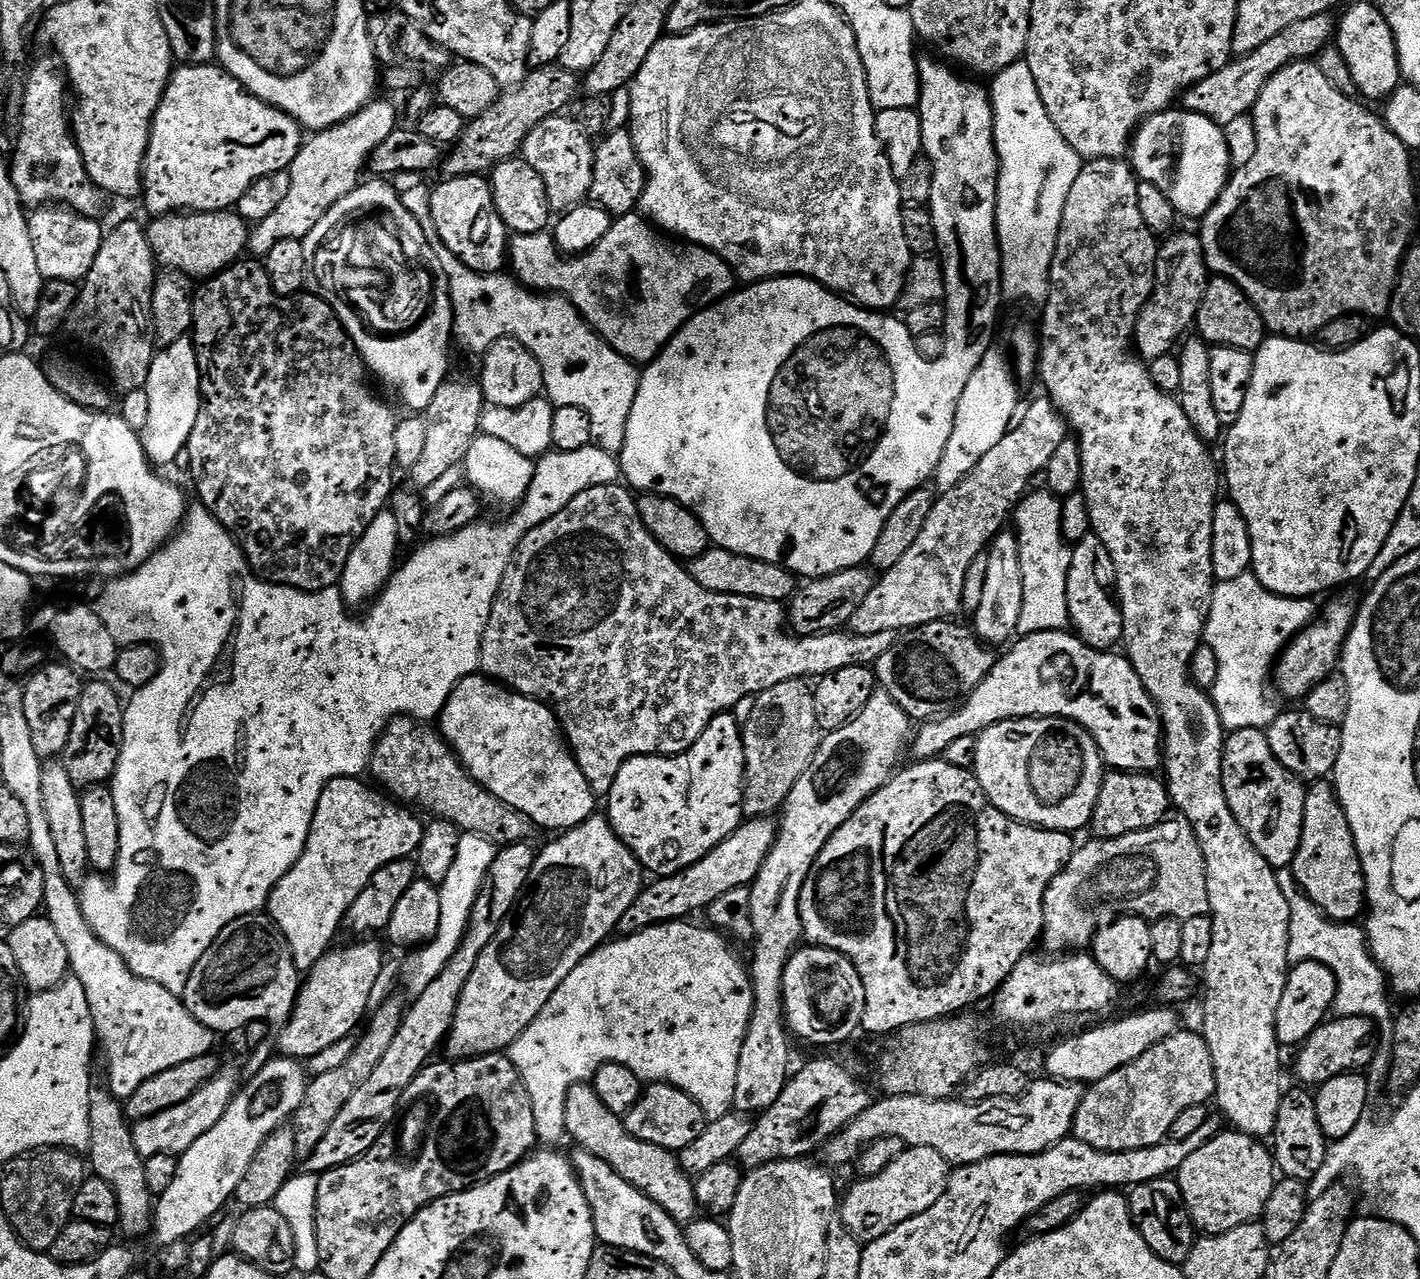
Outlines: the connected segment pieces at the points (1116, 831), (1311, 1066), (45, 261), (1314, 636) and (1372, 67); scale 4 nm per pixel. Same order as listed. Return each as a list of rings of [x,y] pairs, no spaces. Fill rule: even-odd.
[[[1109,771],[1100,781],[1098,802],[1092,811],[1091,835],[1098,840],[1113,840],[1161,824],[1169,815],[1170,797],[1167,783],[1156,779],[1160,778],[1143,772]]]
[[[1336,1016],[1320,1024],[1299,1047],[1296,1074],[1306,1086],[1319,1086],[1335,1076],[1365,1071],[1376,1054],[1378,1035],[1371,1017]]]
[[[40,210],[35,216],[31,225],[32,241],[36,243],[34,254],[44,279],[83,281],[94,266],[94,258],[98,258],[106,235],[105,229],[100,229],[101,221],[90,216],[80,216],[71,210]]]
[[[1352,590],[1333,595],[1333,600],[1325,608],[1323,605],[1316,619],[1303,628],[1280,653],[1274,665],[1274,688],[1279,695],[1281,692],[1288,700],[1303,701],[1310,694],[1310,690],[1318,686],[1318,682],[1322,682],[1341,667],[1344,643],[1348,641],[1358,611],[1358,596],[1356,600],[1355,594],[1348,591]]]
[[[1375,3],[1352,4],[1346,8],[1343,9],[1344,17],[1338,20],[1338,27],[1334,32],[1335,47],[1339,48],[1342,58],[1346,58],[1350,74],[1354,74],[1356,92],[1365,101],[1387,101],[1402,84],[1400,59],[1396,53],[1394,34]]]

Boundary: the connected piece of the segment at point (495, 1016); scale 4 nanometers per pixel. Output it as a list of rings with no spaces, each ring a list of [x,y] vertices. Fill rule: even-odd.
[[[593,814],[585,824],[579,824],[576,828],[567,829],[566,836],[568,836],[568,840],[556,840],[553,844],[548,844],[541,850],[540,857],[533,862],[532,868],[530,867],[528,882],[524,886],[522,895],[517,899],[515,909],[511,913],[510,918],[505,919],[501,923],[500,927],[496,929],[496,937],[482,950],[482,954],[478,958],[478,962],[462,990],[460,1001],[454,1014],[452,1029],[446,1037],[446,1049],[448,1048],[449,1054],[447,1055],[449,1057],[477,1057],[493,1051],[507,1049],[538,1018],[539,1012],[546,1006],[546,1002],[552,1000],[552,993],[556,992],[558,986],[562,986],[562,982],[568,977],[570,970],[574,970],[574,966],[578,966],[583,962],[593,950],[599,948],[619,929],[622,922],[622,914],[626,914],[626,910],[630,910],[634,898],[638,898],[638,894],[646,886],[646,879],[644,880],[644,876],[646,877],[645,869],[634,853],[620,841],[618,834],[609,824],[607,815]]]

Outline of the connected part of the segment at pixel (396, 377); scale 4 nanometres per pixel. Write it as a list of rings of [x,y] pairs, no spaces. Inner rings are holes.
[[[440,288],[432,296],[432,307],[427,316],[408,333],[396,336],[396,344],[386,345],[394,350],[382,350],[382,358],[363,358],[371,373],[388,380],[403,402],[412,410],[427,411],[434,394],[447,381],[450,340],[454,338],[454,310],[447,289]],[[388,358],[388,364],[386,364]]]

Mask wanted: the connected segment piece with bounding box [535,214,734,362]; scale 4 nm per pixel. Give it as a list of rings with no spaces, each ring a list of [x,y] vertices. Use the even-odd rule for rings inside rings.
[[[624,214],[619,218],[613,219],[612,229],[606,234],[606,238],[602,238],[602,242],[598,242],[586,254],[577,255],[575,258],[561,258],[556,256],[544,256],[540,260],[540,265],[536,268],[536,284],[535,287],[544,294],[563,294],[565,297],[571,299],[572,305],[580,312],[580,315],[587,318],[589,321],[596,322],[599,316],[605,316],[610,323],[616,324],[609,332],[606,332],[606,339],[612,345],[615,352],[619,352],[621,356],[627,356],[633,362],[651,362],[660,354],[661,348],[692,319],[694,313],[701,307],[711,306],[727,297],[733,291],[734,273],[732,267],[728,265],[721,256],[716,256],[712,252],[708,252],[705,248],[698,248],[695,244],[687,242],[672,242],[676,244],[668,245],[663,240],[665,237],[643,215],[640,214]]]

